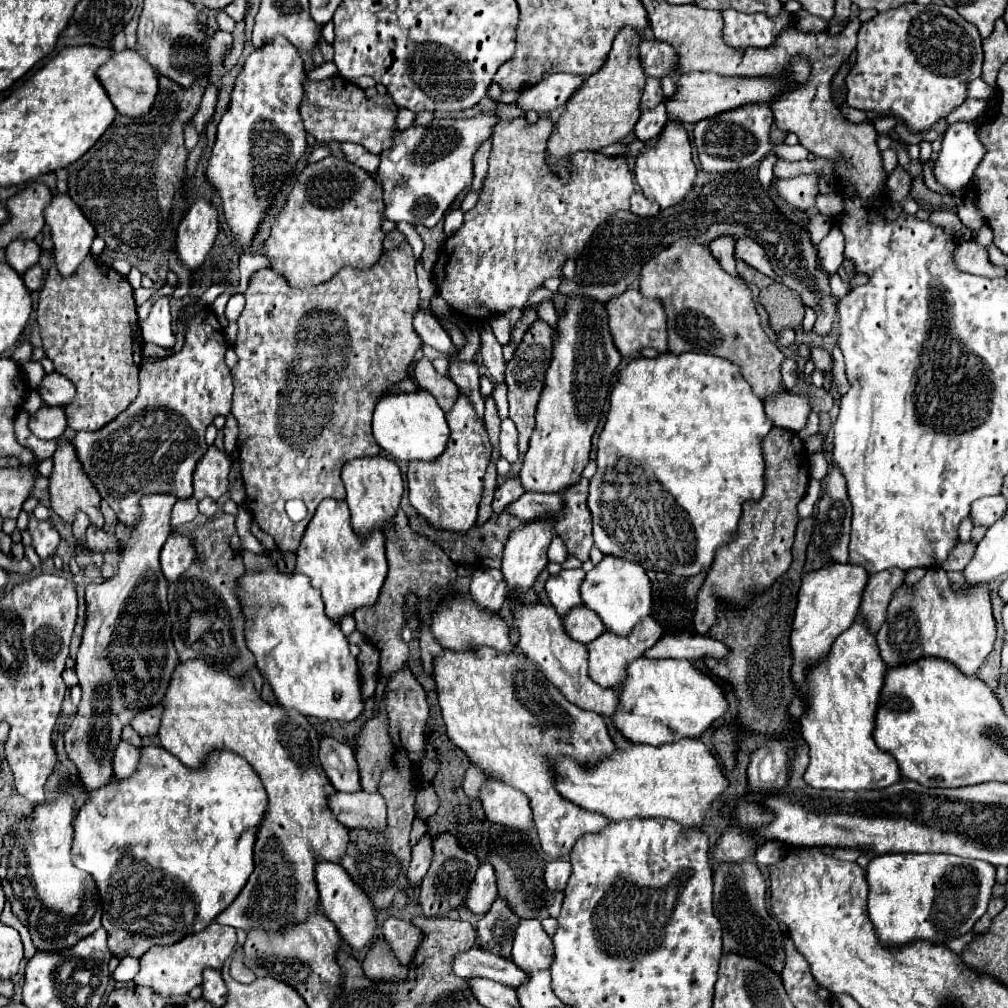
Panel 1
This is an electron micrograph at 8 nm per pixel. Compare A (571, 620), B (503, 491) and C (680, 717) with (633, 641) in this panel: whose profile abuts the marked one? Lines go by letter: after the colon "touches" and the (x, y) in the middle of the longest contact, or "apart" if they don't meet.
A: touches (596, 636)
B: apart
C: touches (625, 669)

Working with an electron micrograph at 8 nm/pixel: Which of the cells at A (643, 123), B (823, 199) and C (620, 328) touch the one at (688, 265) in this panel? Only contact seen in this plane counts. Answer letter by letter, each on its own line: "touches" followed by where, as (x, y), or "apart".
A: apart
B: apart
C: touches (664, 311)

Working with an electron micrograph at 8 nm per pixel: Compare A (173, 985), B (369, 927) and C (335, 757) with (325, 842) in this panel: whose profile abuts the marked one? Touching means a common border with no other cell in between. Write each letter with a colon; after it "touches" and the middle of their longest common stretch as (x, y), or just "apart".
A: touches (226, 925)
B: touches (313, 874)
C: touches (322, 766)

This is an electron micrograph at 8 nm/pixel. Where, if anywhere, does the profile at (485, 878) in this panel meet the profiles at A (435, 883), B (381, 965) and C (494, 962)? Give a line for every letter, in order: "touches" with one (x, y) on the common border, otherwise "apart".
A: touches (470, 883)
B: apart
C: apart

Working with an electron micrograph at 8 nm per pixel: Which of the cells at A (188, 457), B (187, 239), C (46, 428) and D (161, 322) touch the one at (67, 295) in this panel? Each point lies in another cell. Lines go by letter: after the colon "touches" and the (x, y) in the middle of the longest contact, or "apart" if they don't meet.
A: touches (120, 412)
B: apart
C: touches (65, 419)
D: touches (140, 332)

